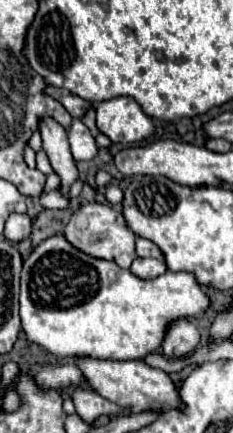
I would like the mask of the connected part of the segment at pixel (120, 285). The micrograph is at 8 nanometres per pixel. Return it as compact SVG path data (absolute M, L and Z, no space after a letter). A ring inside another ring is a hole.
M54 234L42 240L24 260L20 272L20 320L28 342L42 346L60 358L108 358L140 360L160 348L166 326L174 318L204 314L210 300L190 272L166 272L152 280L142 280L116 262L92 258L74 248L64 236Z

